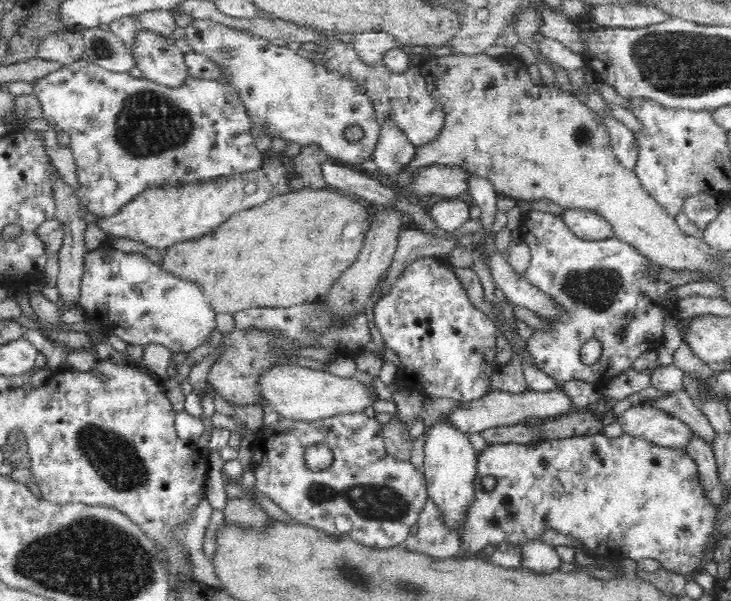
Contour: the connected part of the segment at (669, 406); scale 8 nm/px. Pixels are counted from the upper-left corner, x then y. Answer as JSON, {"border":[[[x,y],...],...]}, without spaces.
{"border":[[[676,390],[664,398],[656,400],[644,399],[642,403],[648,402],[658,405],[660,408],[680,418],[694,434],[700,434],[711,444],[714,437],[714,429],[710,422],[704,417],[703,412],[693,403],[693,400],[682,390]]]}

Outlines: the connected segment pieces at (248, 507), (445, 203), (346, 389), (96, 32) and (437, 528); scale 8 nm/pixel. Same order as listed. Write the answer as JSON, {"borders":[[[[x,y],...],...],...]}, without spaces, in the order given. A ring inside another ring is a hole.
{"borders":[[[[249,497],[228,500],[224,514],[225,524],[237,526],[246,532],[266,532],[275,524],[274,518],[264,510],[264,506]]],[[[468,196],[444,198],[431,209],[432,216],[436,217],[438,226],[452,231],[464,226],[471,218],[472,203]]],[[[286,365],[270,370],[263,376],[264,398],[267,405],[263,408],[274,410],[282,418],[301,422],[313,422],[343,415],[372,413],[380,400],[372,386],[353,377],[338,376],[328,369],[315,370],[306,366]]],[[[110,28],[84,29],[83,39],[85,50],[82,59],[95,62],[110,72],[128,73],[136,68],[136,55]]],[[[428,496],[428,502],[418,518],[418,531],[416,534],[410,534],[405,538],[403,547],[406,552],[412,552],[416,554],[423,554],[425,557],[433,558],[436,561],[444,561],[450,558],[457,558],[461,555],[461,541],[455,534],[451,534],[447,528],[442,524],[442,516],[436,508],[436,504],[430,500]]]]}

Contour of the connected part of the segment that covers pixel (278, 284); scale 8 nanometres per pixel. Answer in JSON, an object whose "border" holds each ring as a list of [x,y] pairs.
{"border":[[[333,188],[328,189],[302,189],[296,192],[286,192],[278,196],[269,198],[260,206],[255,206],[250,210],[242,210],[240,214],[233,214],[224,224],[221,224],[213,233],[207,234],[204,238],[198,240],[182,242],[179,245],[172,246],[171,249],[164,253],[164,260],[161,264],[164,269],[171,270],[180,278],[186,278],[199,284],[208,296],[212,306],[211,308],[217,313],[234,314],[240,310],[255,307],[267,308],[289,308],[297,305],[310,305],[324,299],[329,291],[337,282],[341,275],[352,263],[358,258],[360,251],[363,249],[364,242],[372,228],[372,216],[370,216],[370,208],[367,205],[362,206],[362,201],[355,198],[349,198],[344,194],[339,194]]]}

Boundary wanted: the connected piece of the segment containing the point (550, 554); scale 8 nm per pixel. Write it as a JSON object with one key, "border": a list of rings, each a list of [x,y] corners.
{"border":[[[540,537],[528,539],[520,543],[520,556],[522,568],[534,571],[535,573],[550,574],[558,570],[561,565],[560,557],[555,548],[546,544]]]}

